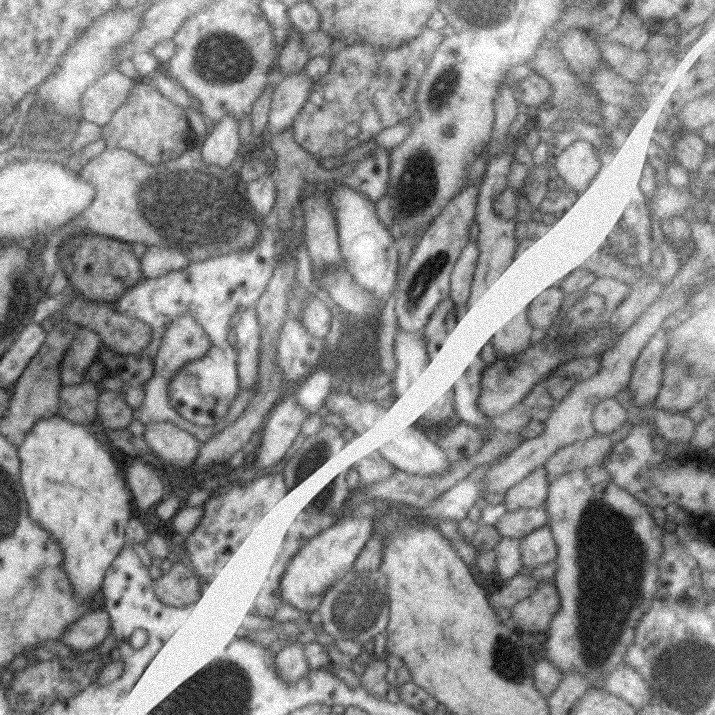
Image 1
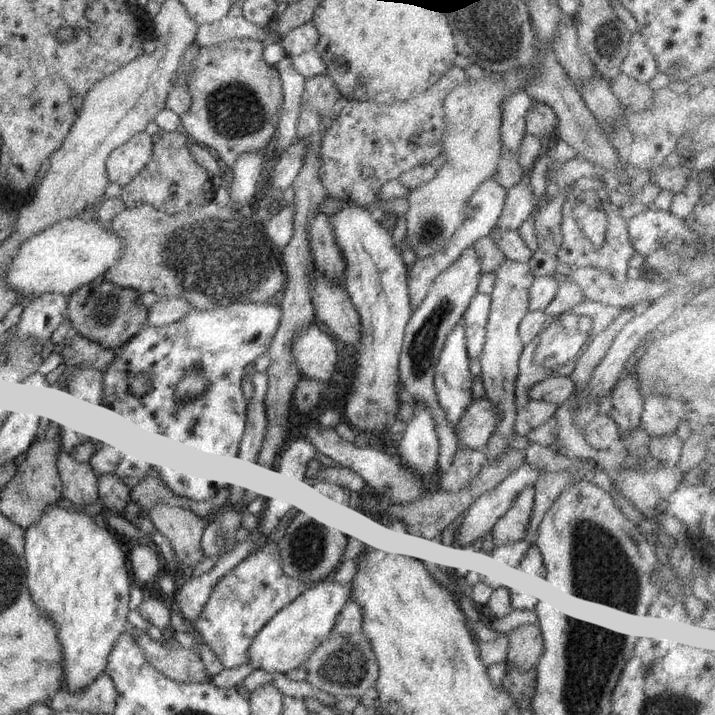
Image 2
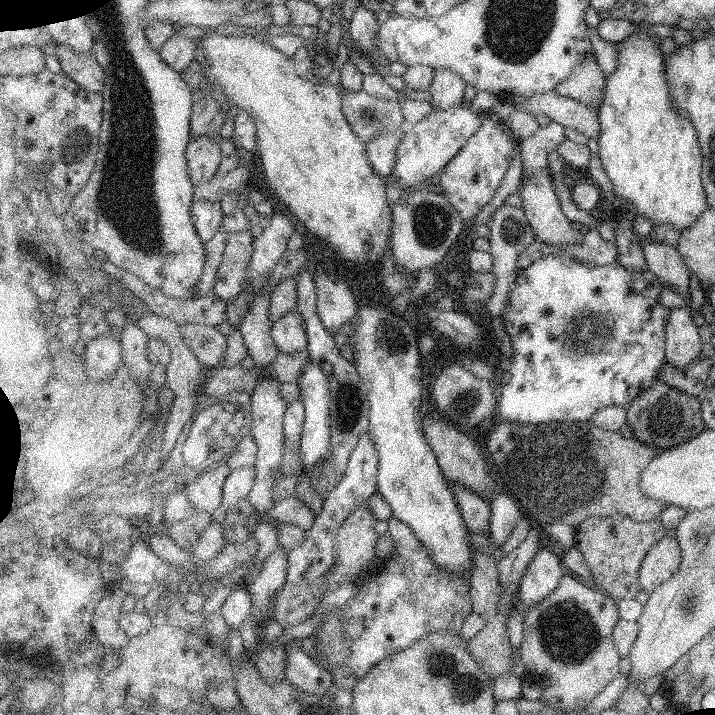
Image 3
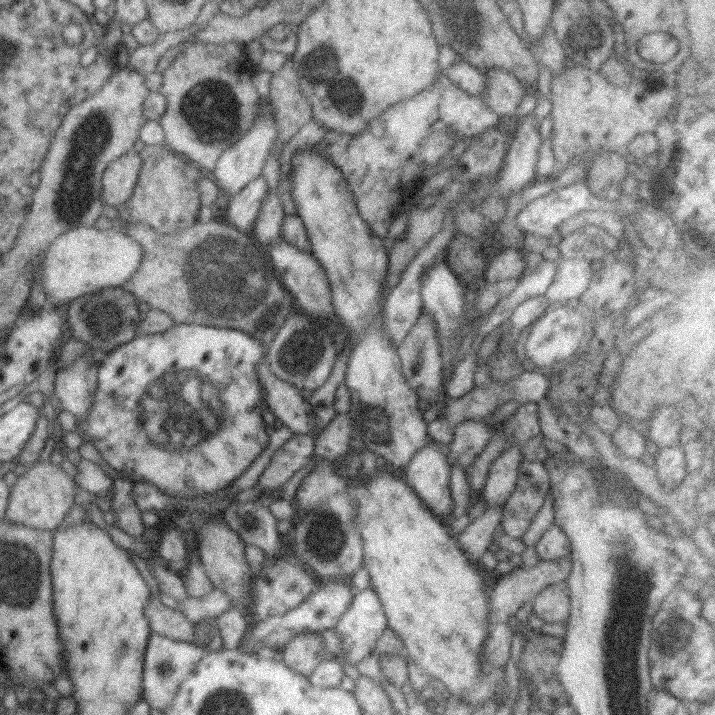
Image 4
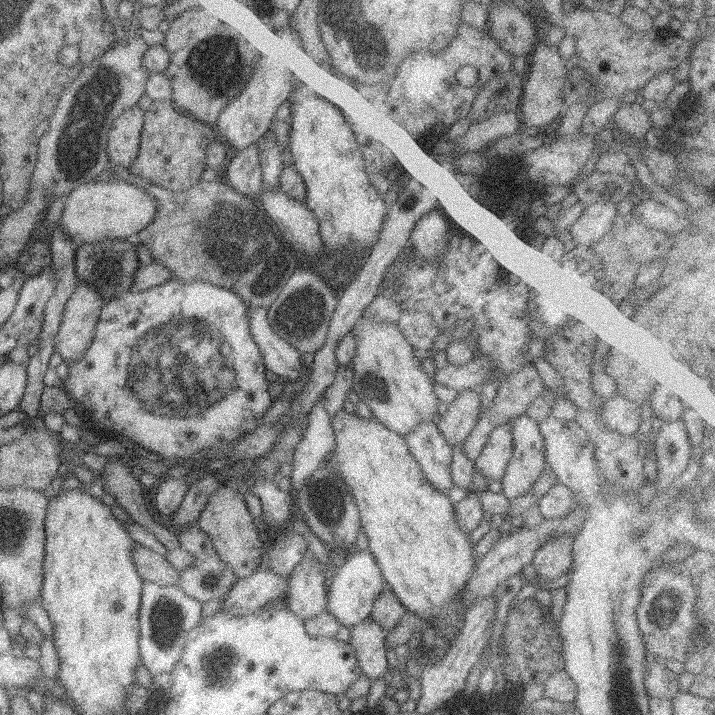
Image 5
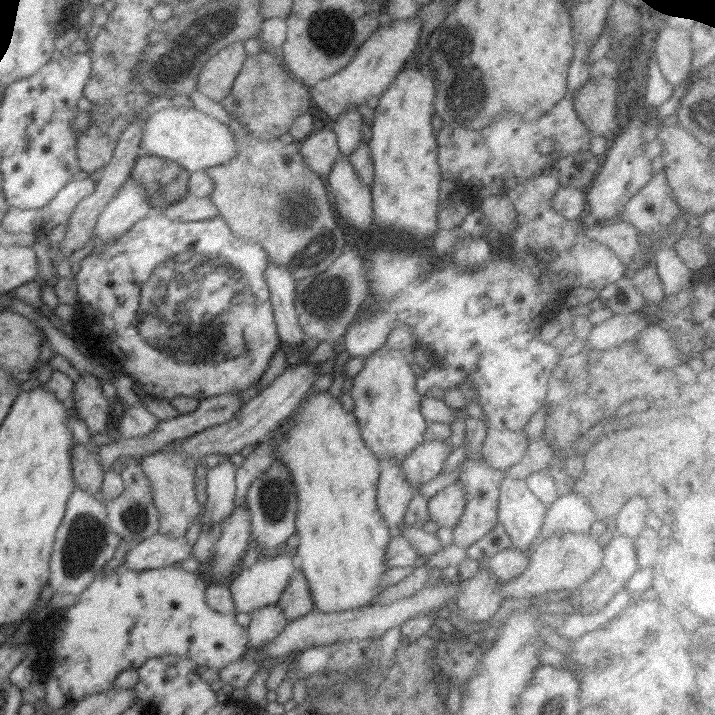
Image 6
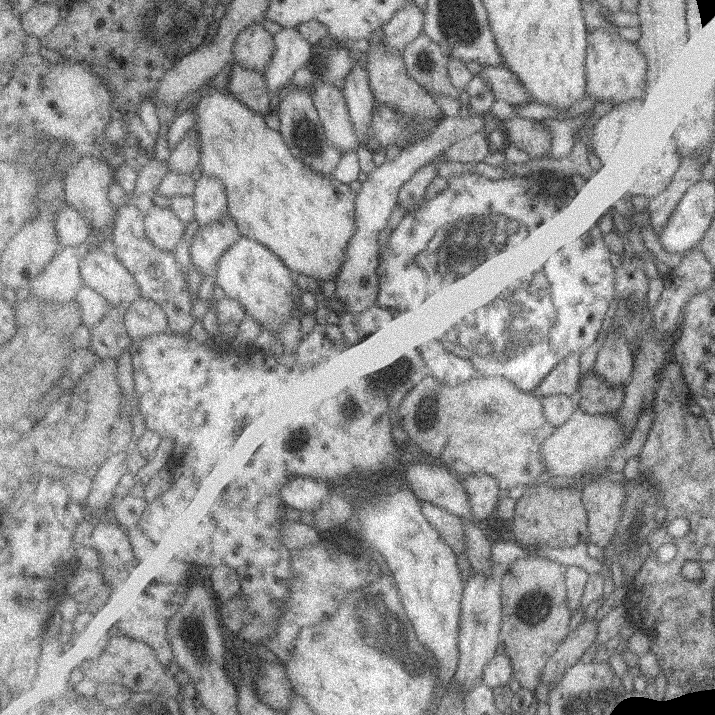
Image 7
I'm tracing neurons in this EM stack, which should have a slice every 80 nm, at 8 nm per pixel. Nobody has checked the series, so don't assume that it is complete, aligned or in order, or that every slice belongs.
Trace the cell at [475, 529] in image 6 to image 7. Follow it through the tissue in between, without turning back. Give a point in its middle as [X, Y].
[156, 273]

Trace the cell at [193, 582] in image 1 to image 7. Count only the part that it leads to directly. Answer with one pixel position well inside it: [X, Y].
[503, 84]

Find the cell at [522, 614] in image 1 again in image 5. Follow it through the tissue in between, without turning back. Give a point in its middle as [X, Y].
[555, 558]

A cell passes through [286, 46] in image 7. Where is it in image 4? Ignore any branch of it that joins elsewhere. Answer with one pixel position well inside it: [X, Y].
[363, 624]

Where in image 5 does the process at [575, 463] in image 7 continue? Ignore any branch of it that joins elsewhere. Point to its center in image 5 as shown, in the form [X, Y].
[101, 210]

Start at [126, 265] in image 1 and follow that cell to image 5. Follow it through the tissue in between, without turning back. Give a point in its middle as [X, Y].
[111, 266]

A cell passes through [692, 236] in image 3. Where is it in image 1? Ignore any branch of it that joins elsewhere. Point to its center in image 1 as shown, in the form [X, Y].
[36, 395]

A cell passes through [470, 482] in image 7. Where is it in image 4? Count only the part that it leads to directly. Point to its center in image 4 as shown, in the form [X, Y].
[242, 213]

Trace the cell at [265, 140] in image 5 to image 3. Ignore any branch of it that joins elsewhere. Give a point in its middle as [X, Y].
[505, 513]

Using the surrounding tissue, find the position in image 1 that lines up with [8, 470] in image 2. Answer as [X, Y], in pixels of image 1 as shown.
[5, 392]

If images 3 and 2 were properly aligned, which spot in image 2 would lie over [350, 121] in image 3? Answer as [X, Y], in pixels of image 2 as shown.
[373, 663]

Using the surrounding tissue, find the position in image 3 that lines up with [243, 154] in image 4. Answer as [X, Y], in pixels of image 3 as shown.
[536, 594]

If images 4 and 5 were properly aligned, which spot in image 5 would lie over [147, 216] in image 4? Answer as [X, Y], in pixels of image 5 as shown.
[148, 171]

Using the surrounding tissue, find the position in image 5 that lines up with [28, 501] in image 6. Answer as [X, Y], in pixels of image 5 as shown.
[99, 607]

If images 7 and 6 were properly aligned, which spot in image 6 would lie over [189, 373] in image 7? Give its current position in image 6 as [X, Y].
[499, 380]

